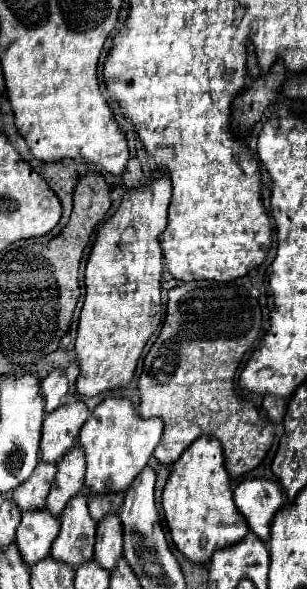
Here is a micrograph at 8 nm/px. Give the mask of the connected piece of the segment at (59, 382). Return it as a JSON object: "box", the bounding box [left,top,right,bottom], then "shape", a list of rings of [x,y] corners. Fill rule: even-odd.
{"box":[42,367,68,413],"shape":[[[62,367],[52,369],[42,379],[42,391],[44,391],[44,397],[46,397],[46,413],[50,413],[60,405],[62,397],[68,393],[68,379],[66,379]]]}

